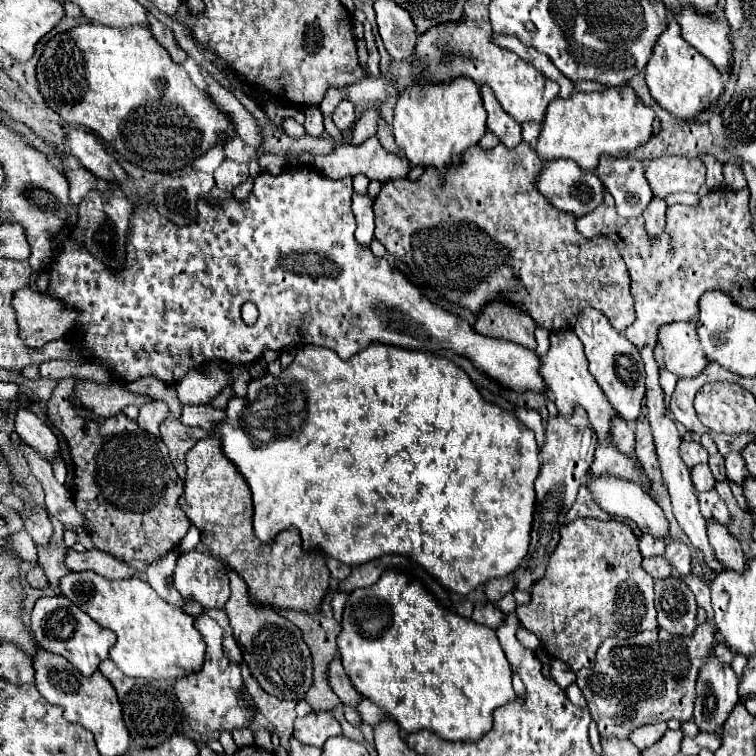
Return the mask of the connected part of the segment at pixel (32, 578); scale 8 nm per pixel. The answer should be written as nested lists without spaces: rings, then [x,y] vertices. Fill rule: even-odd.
[[[40,566],[30,568],[30,570],[26,572],[26,580],[28,580],[28,584],[30,584],[32,588],[46,588],[46,586],[48,586],[46,574],[44,574],[44,570],[42,570]]]

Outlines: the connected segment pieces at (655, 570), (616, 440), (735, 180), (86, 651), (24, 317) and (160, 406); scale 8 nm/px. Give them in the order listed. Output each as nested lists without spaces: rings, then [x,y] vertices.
[[[652,556],[652,558],[644,558],[642,562],[642,568],[654,578],[654,580],[660,580],[660,578],[668,578],[672,574],[672,568],[668,568],[668,562],[664,560],[664,556]]]
[[[614,414],[612,418],[612,424],[610,424],[610,438],[612,438],[612,446],[622,452],[624,456],[632,458],[632,460],[638,460],[636,458],[636,452],[634,452],[634,444],[636,444],[636,434],[634,434],[634,428],[630,424],[626,424],[618,414]]]
[[[736,162],[722,164],[722,172],[724,172],[724,178],[726,178],[726,186],[730,190],[742,190],[742,188],[746,188],[744,174],[742,174],[742,170],[740,170],[740,166]]]
[[[66,596],[40,598],[36,602],[32,610],[32,632],[40,646],[68,658],[80,670],[82,676],[92,676],[98,670],[98,664],[108,658],[108,650],[116,642],[116,634],[112,630],[96,624],[86,612],[82,612]]]
[[[30,288],[18,290],[12,298],[12,306],[22,342],[36,350],[50,340],[64,338],[76,320],[76,310],[64,308],[60,300],[38,294]]]
[[[152,400],[148,404],[142,404],[140,416],[138,416],[138,426],[148,430],[148,432],[158,432],[158,426],[166,420],[168,416],[168,406],[164,400]]]

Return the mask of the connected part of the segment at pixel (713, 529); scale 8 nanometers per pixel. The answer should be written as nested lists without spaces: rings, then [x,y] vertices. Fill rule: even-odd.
[[[712,522],[708,526],[708,540],[716,552],[716,558],[722,562],[722,566],[730,566],[736,572],[744,570],[744,554],[740,542],[718,522]]]

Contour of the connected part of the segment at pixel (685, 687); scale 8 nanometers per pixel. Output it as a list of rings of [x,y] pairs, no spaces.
[[[710,622],[700,624],[692,636],[672,636],[656,628],[628,640],[606,638],[598,648],[594,666],[582,668],[576,680],[600,738],[608,740],[608,736],[612,736],[622,740],[644,724],[668,722],[672,718],[680,722],[690,720],[696,698],[694,684],[712,642],[714,628]]]

